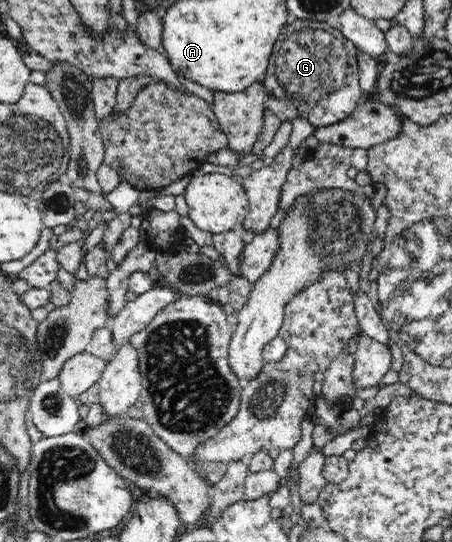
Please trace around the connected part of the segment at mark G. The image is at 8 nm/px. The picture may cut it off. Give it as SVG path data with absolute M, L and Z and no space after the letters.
M298 18L294 22L282 26L260 82L272 99L284 99L292 102L301 115L314 127L335 124L348 117L363 101L364 93L358 77L358 53L360 51L361 49L344 36L338 27L332 27L325 21Z

